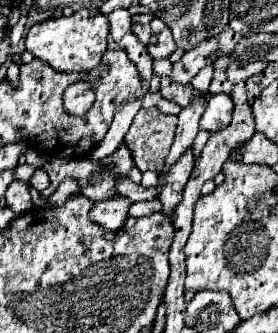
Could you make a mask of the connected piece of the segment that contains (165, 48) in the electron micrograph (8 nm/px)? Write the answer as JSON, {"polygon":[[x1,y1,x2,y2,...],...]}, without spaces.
{"polygon":[[158,16,152,18,150,26,152,26,152,42,148,46,148,52,154,58,168,58,176,50,176,42,172,38,170,28,166,24,162,24,162,20]]}

